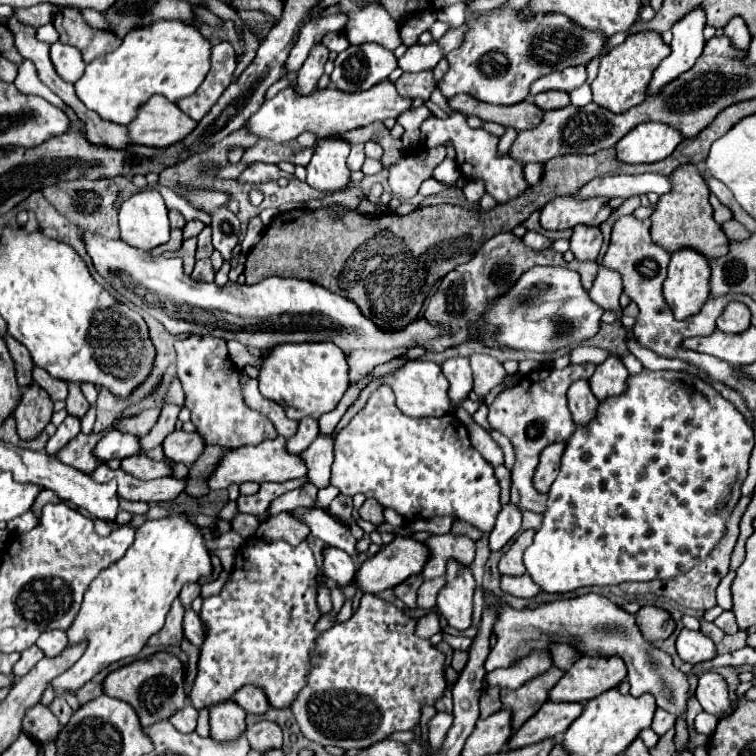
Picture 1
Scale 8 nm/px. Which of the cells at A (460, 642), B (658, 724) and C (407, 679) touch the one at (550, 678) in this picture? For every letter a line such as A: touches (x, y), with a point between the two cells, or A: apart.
A: apart
B: apart
C: apart

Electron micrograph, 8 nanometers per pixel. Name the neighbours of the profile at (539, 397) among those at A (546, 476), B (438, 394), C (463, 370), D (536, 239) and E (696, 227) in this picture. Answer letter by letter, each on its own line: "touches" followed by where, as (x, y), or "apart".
A: touches (537, 465)
B: apart
C: apart
D: apart
E: apart

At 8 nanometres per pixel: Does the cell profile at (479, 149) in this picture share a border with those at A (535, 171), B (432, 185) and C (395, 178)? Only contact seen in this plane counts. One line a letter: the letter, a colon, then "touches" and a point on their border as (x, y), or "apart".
A: touches (524, 176)
B: apart
C: touches (433, 147)

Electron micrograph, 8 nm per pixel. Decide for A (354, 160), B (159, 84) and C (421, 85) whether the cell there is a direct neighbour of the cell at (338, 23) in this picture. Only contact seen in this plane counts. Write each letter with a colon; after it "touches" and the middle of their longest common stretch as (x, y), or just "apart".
A: apart
B: apart
C: apart

